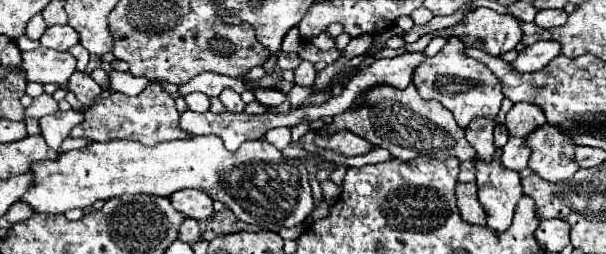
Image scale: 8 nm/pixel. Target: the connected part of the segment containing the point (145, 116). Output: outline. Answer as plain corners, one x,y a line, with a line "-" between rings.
151,82
139,96
125,96
114,92
85,112
85,120
73,128
75,138
91,138
97,142
109,140
133,140
145,146
155,146
159,142
175,138
191,138
191,134
179,130
179,112
175,100
161,88
159,82

